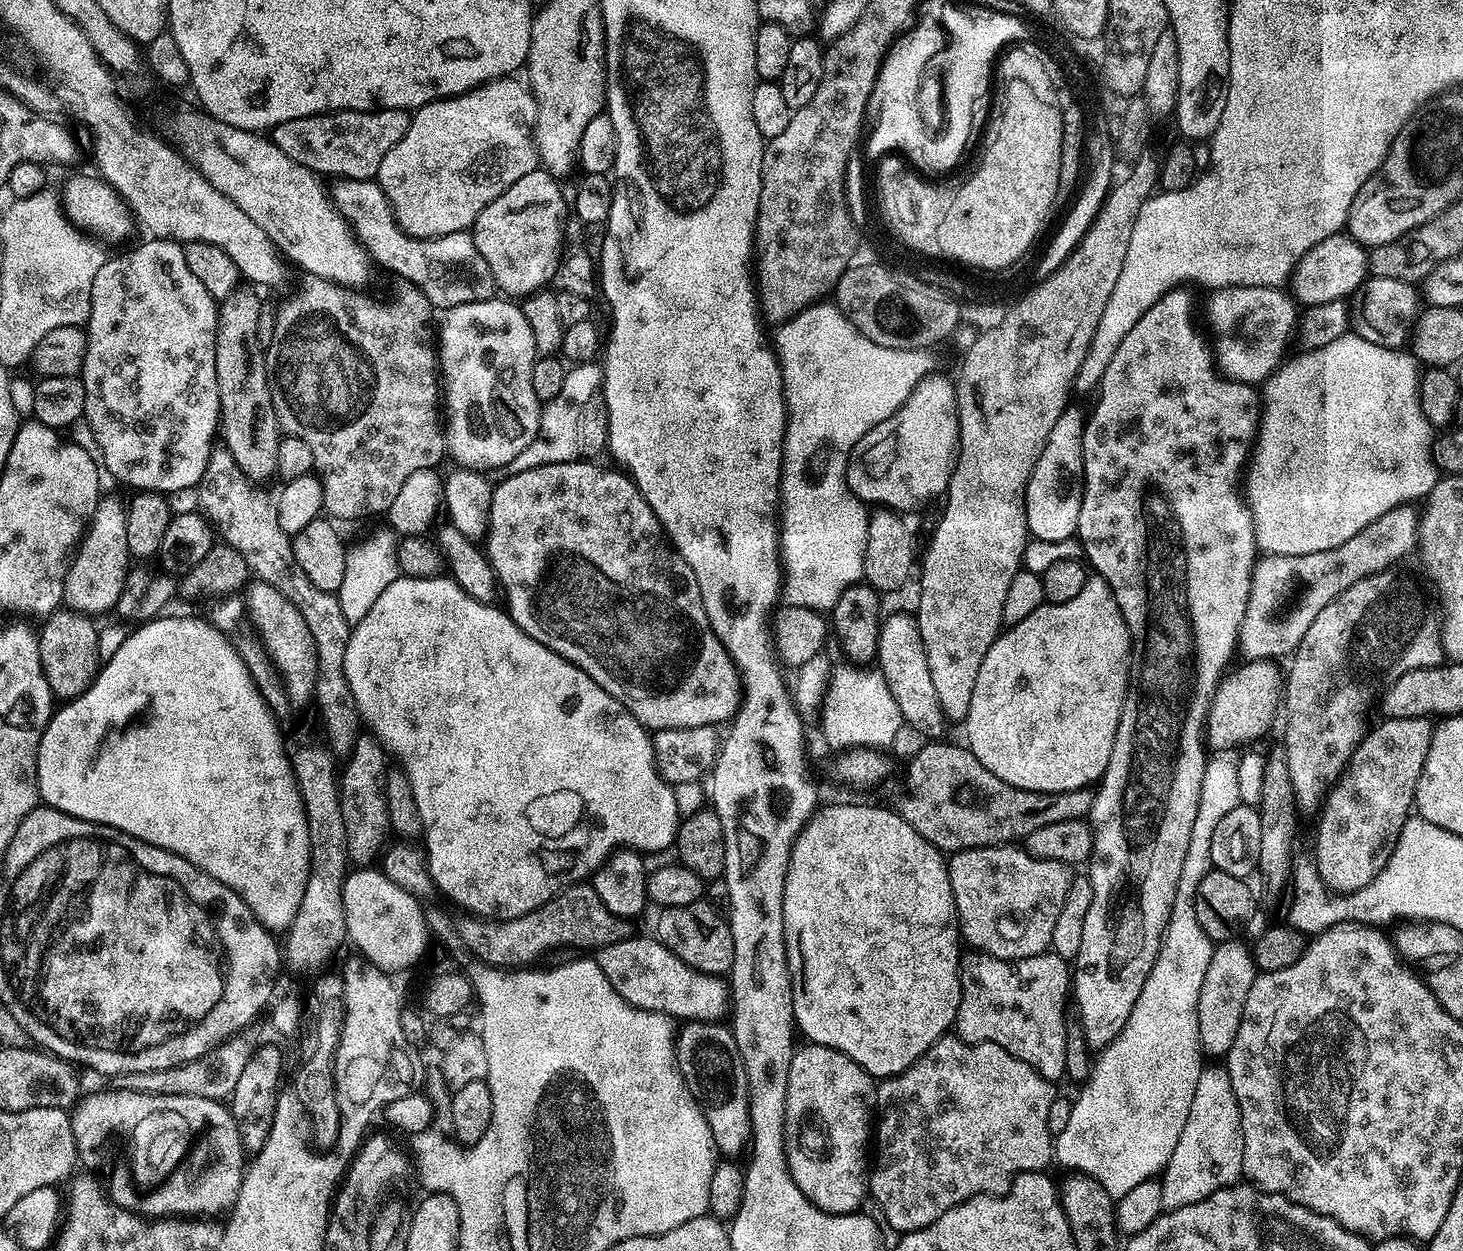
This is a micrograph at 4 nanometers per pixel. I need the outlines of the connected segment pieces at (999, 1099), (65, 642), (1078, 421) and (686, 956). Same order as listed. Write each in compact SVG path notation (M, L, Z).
M945 1034L935 1040L910 1067L879 1081L874 1101L874 1163L870 1168L868 1186L871 1199L886 1214L886 1222L894 1226L898 1234L916 1232L920 1228L930 1226L934 1218L940 1218L954 1206L972 1196L1004 1196L1010 1190L1012 1180L1020 1172L1038 1172L1047 1169L1054 1160L1054 1138L1046 1126L1046 1113L1050 1110L1050 1102L1054 1098L1053 1081L1042 1078L1034 1066L1022 1062L1022 1058L1014 1058L1010 1050L1002 1050L997 1044L968 1044L955 1034Z
M57 610L43 621L44 629L38 632L42 670L57 701L75 700L95 682L96 674L102 667L98 650L100 628L96 623L93 617L71 610Z
M1069 406L1054 422L1046 446L1030 474L1030 482L1024 491L1024 509L1028 531L1033 537L1056 544L1059 540L1073 539L1078 526L1078 510L1082 510L1084 497L1084 455L1082 438L1084 437L1085 409Z
M698 899L690 906L674 906L673 908L660 908L660 917L656 920L654 936L666 945L673 954L682 962L698 970L711 974L731 973L734 962L734 938L732 937L732 925L723 915L720 916L704 904L703 899Z

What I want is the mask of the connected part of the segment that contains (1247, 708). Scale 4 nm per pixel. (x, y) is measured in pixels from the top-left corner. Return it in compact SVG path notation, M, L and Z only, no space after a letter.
M1248 660L1241 668L1233 667L1221 676L1216 693L1210 698L1206 721L1206 744L1213 753L1223 753L1228 750L1224 748L1239 744L1248 746L1268 732L1282 704L1282 668L1278 665L1276 660Z

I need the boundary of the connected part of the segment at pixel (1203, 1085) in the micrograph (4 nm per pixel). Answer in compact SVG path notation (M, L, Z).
M1212 1062L1212 1065L1201 1067L1200 1077L1198 1078L1198 1087L1194 1089L1194 1102L1190 1102L1190 1114L1186 1117L1186 1126L1182 1126L1182 1134L1178 1137L1178 1146L1174 1146L1174 1154L1170 1154L1170 1162L1166 1165L1162 1175L1159 1177L1160 1185L1162 1186L1162 1202L1165 1209L1171 1210L1181 1208L1182 1206L1190 1206L1202 1202L1210 1194L1214 1194L1223 1188L1231 1188L1237 1183L1242 1176L1242 1122L1240 1121L1240 1111L1238 1110L1238 1102L1234 1098L1234 1086L1230 1086L1230 1074L1227 1067L1218 1065L1219 1063Z

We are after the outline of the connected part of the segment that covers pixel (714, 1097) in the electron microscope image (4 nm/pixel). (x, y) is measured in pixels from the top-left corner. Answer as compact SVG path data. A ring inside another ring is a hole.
M694 1020L685 1023L676 1037L676 1064L690 1094L700 1103L717 1153L724 1158L736 1158L743 1148L745 1151L749 1147L752 1123L748 1109L748 1079L731 1027L720 1022Z

